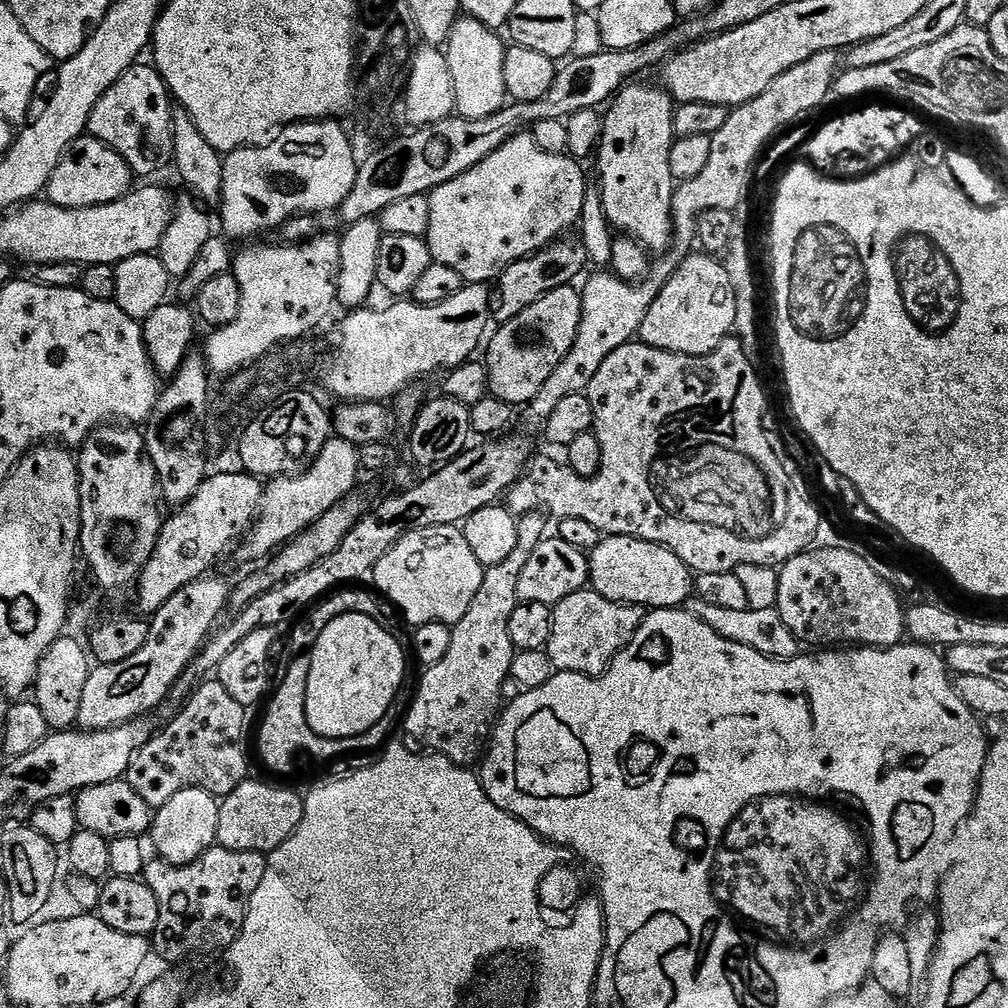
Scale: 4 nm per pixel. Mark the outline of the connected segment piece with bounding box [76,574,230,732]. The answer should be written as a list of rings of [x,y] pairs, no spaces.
[[[209,574],[182,586],[178,594],[174,594],[168,601],[151,613],[148,625],[146,646],[134,654],[134,658],[126,658],[126,662],[117,664],[101,664],[93,667],[90,678],[86,682],[86,690],[82,692],[82,707],[78,709],[76,724],[89,732],[101,732],[104,728],[116,728],[128,720],[143,717],[151,708],[156,708],[168,696],[168,691],[180,680],[180,675],[187,670],[199,657],[206,641],[213,635],[217,627],[216,619],[230,604],[230,584],[219,580],[216,574]]]

